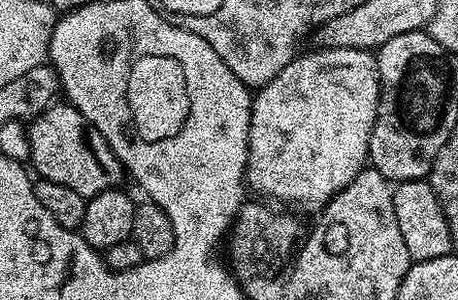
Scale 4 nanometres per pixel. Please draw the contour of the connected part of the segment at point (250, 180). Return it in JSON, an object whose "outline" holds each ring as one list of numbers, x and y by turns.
{"outline":[[319,48,314,51,304,51,296,56,277,78,254,93,245,184,250,191,252,188,268,196,263,197,268,201,283,206,299,204,300,213,319,214,368,163,369,138,379,105,379,67,375,65,374,55,366,48]]}

